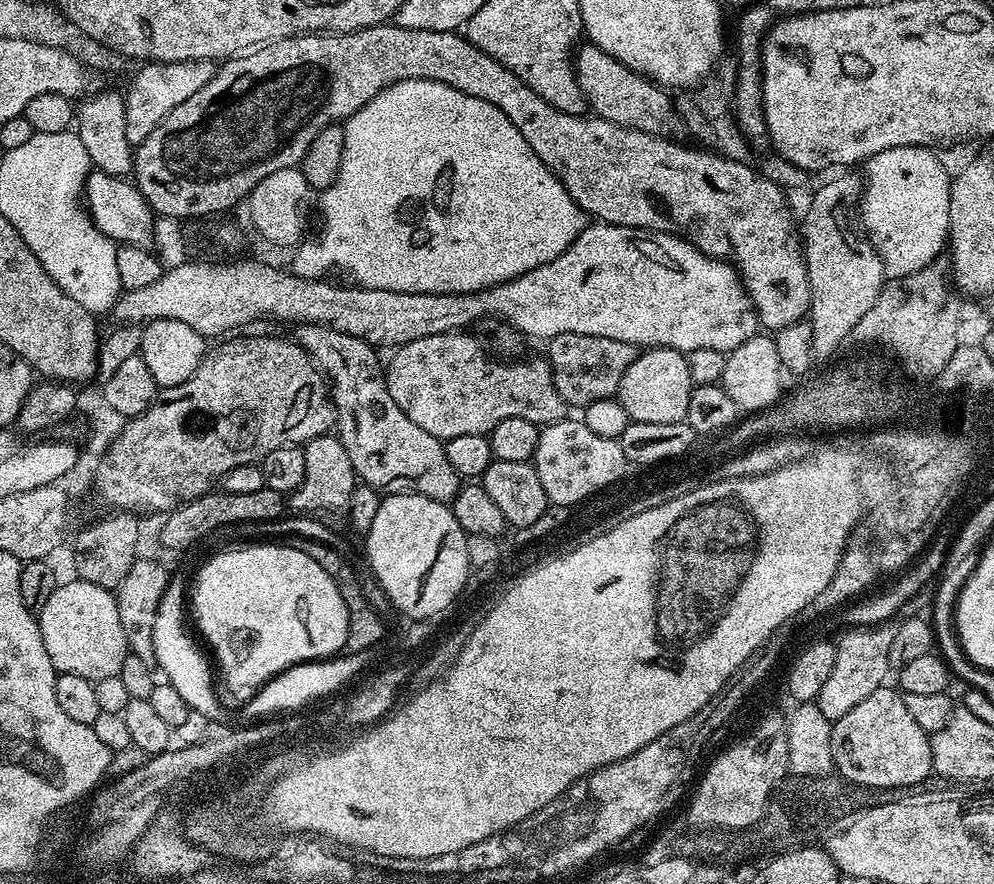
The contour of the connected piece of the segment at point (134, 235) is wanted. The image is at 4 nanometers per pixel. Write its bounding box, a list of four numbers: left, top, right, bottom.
[82,170,158,249]

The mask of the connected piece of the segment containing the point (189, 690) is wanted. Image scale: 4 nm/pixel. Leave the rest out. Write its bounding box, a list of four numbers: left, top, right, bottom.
[154,573,231,724]

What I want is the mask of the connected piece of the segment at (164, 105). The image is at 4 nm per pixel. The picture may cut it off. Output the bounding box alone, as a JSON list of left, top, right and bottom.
[123,60,217,146]

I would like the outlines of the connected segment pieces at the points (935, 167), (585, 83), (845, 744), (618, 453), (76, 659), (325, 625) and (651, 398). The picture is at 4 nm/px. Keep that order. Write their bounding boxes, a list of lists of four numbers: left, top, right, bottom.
[[858,148,951,277],[574,42,672,133],[830,687,932,788],[534,418,626,508],[38,578,130,682],[190,544,348,698],[618,348,694,422]]

